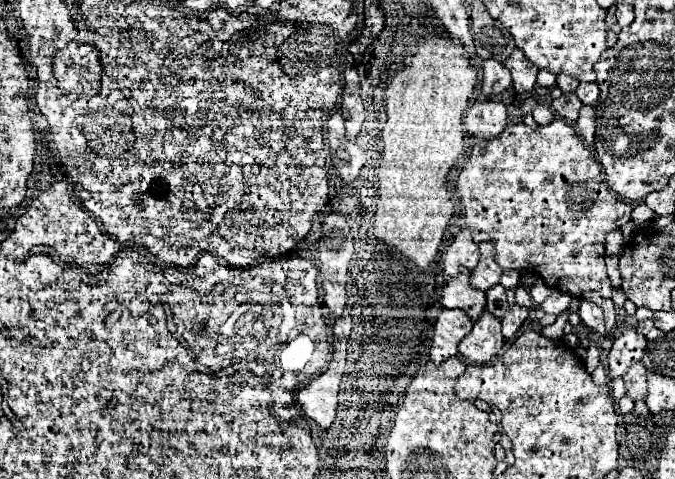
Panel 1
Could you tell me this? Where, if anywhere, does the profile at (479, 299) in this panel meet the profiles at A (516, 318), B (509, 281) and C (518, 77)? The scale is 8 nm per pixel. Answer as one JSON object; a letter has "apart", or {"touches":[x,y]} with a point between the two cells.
{"A":"apart","B":"apart","C":"apart"}

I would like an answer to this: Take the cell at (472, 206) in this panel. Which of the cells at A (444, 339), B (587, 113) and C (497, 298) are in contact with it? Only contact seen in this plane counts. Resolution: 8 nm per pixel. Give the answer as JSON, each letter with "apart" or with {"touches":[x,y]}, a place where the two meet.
{"A":"apart","B":{"touches":[580,136]},"C":"apart"}

